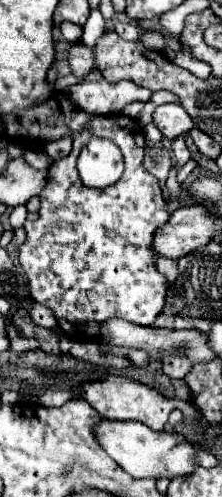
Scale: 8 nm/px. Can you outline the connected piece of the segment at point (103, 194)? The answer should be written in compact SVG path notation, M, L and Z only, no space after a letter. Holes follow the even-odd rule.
M122 113L118 115L92 115L88 121L88 127L74 135L74 145L70 155L56 159L48 169L48 183L40 193L40 219L38 221L26 221L26 241L20 245L20 265L24 273L30 277L30 291L32 297L50 307L58 321L70 321L74 325L78 323L102 323L112 317L120 317L138 325L152 325L156 315L164 307L166 287L168 281L164 275L160 275L154 267L154 253L152 253L152 237L154 231L168 221L168 207L162 197L160 181L150 175L142 167L144 159L144 137L142 137L142 125L136 119L130 119ZM90 135L106 137L112 143L116 143L124 155L126 169L124 175L104 189L92 189L86 187L76 171L76 157L84 143L88 143Z

